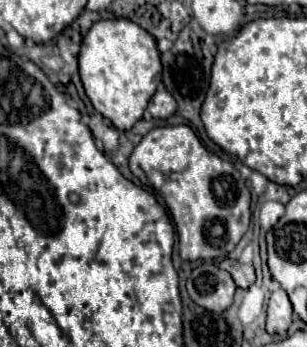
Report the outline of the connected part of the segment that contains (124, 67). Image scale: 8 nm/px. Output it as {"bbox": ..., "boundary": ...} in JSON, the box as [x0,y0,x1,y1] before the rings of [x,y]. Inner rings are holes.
{"bbox":[78,20,162,130],"boundary":[[[98,20],[82,40],[78,62],[84,92],[94,110],[108,118],[118,130],[130,130],[142,118],[162,78],[156,40],[132,20]]]}

